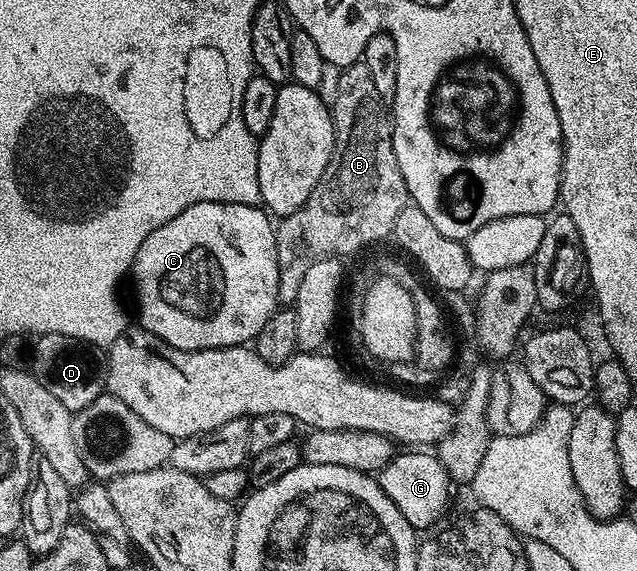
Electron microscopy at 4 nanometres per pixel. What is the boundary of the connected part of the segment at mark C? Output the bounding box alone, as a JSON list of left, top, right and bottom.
[131,201,279,353]

